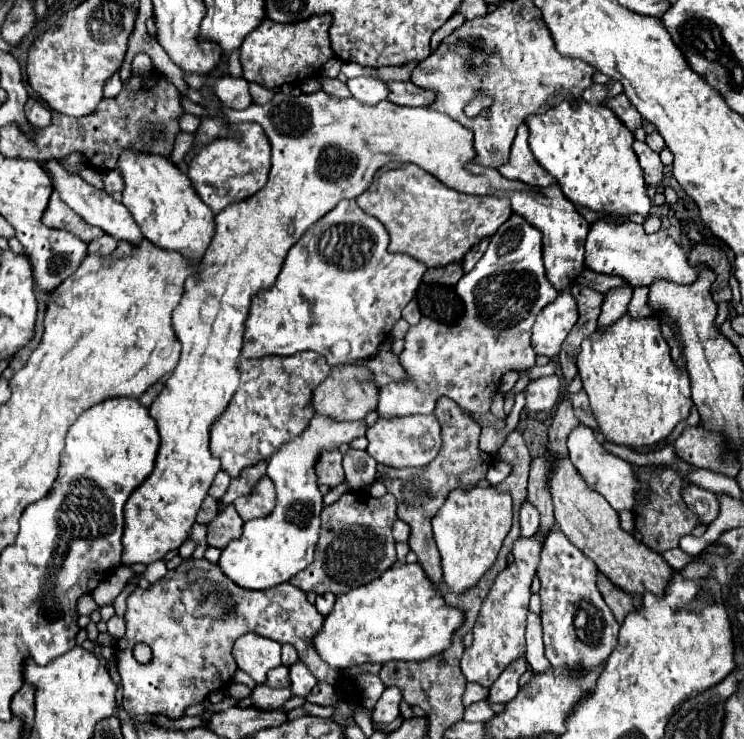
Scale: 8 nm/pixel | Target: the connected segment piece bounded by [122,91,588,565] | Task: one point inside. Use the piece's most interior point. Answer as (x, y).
(324, 149)

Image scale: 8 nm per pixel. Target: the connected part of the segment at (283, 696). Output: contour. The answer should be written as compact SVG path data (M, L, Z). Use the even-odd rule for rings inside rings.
M256 685L252 689L252 699L254 699L254 707L260 707L260 709L276 709L276 707L282 707L288 699L292 697L292 689L272 689L268 685Z

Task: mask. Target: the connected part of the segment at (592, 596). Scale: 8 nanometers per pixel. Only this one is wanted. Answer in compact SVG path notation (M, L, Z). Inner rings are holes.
M552 531L544 539L536 575L540 579L544 655L554 667L568 671L590 669L604 663L616 647L620 625L596 587L596 573L596 565L562 531Z

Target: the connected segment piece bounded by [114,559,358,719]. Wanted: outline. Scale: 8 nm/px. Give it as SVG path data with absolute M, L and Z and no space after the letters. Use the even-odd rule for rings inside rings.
M184 559L182 565L174 571L168 571L158 583L154 583L150 589L140 589L136 587L134 593L128 597L128 611L126 611L126 635L116 641L116 667L122 677L122 689L124 689L124 711L130 717L136 715L166 715L168 719L180 719L190 705L204 703L206 697L220 689L228 687L228 681L232 673L236 671L236 663L232 657L232 645L238 637L246 633L256 633L256 635L266 635L278 643L290 643L296 647L298 657L308 665L312 675L318 681L324 681L332 685L336 691L342 693L342 697L350 703L358 701L358 695L354 695L354 685L350 677L344 677L342 671L332 669L324 665L320 655L316 653L316 647L312 639L320 633L324 625L324 617L316 611L312 603L308 603L306 593L300 593L294 585L278 585L276 589L268 589L264 593L248 593L244 589L236 589L230 581L224 579L220 573L220 567L208 561L192 561ZM136 643L146 643L152 649L152 659L146 665L140 665L132 649Z

